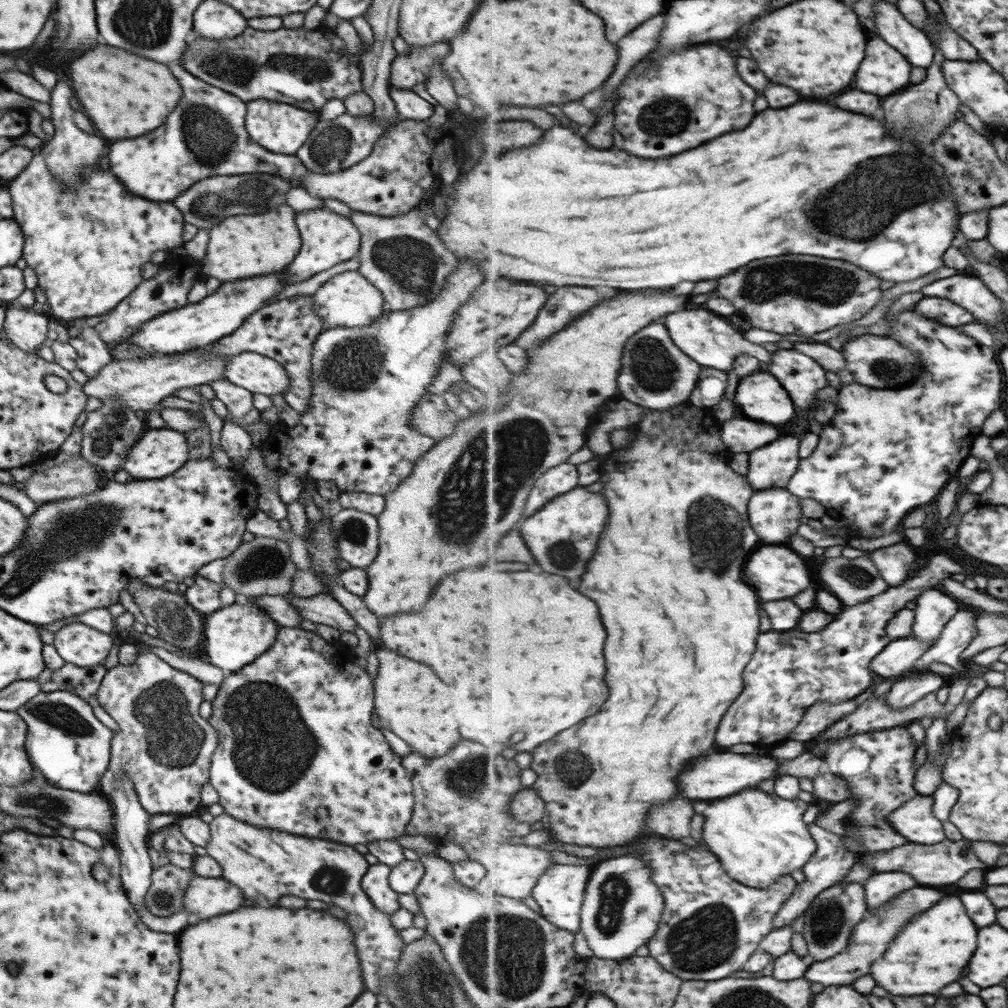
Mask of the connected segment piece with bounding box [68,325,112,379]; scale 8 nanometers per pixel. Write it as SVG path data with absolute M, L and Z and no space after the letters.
M82 326L77 336L68 338L68 344L76 352L76 368L89 379L112 360L110 352L105 348L106 343L98 337L92 326Z

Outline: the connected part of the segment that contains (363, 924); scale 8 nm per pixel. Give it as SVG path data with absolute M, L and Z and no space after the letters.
M225 813L213 817L207 826L210 838L204 846L206 854L217 861L220 877L235 884L245 898L257 904L277 904L279 896L291 894L305 900L321 900L345 910L345 922L353 932L363 984L373 994L379 994L379 982L395 970L404 941L402 932L392 925L389 915L379 910L360 887L360 878L369 866L361 853L343 843L311 840L251 826Z

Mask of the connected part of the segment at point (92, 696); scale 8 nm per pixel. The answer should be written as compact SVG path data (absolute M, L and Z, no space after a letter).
M64 662L63 666L57 670L49 670L44 667L35 680L39 683L40 692L63 690L69 694L79 695L79 698L91 706L95 718L108 730L115 733L117 724L105 713L96 700L96 693L106 669L103 664L81 667Z

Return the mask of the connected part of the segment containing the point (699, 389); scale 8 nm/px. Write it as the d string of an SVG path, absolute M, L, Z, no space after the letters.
M702 367L699 382L693 390L689 402L699 406L699 408L717 406L723 400L725 392L727 392L727 386L729 386L727 372Z

